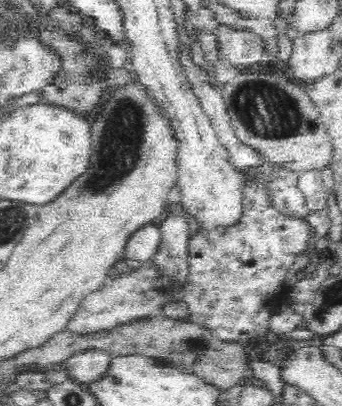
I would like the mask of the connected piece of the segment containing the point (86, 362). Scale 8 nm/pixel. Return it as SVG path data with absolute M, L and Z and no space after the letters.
M86 350L71 356L62 364L70 379L89 388L90 384L96 384L106 376L112 360L112 356L100 350Z

